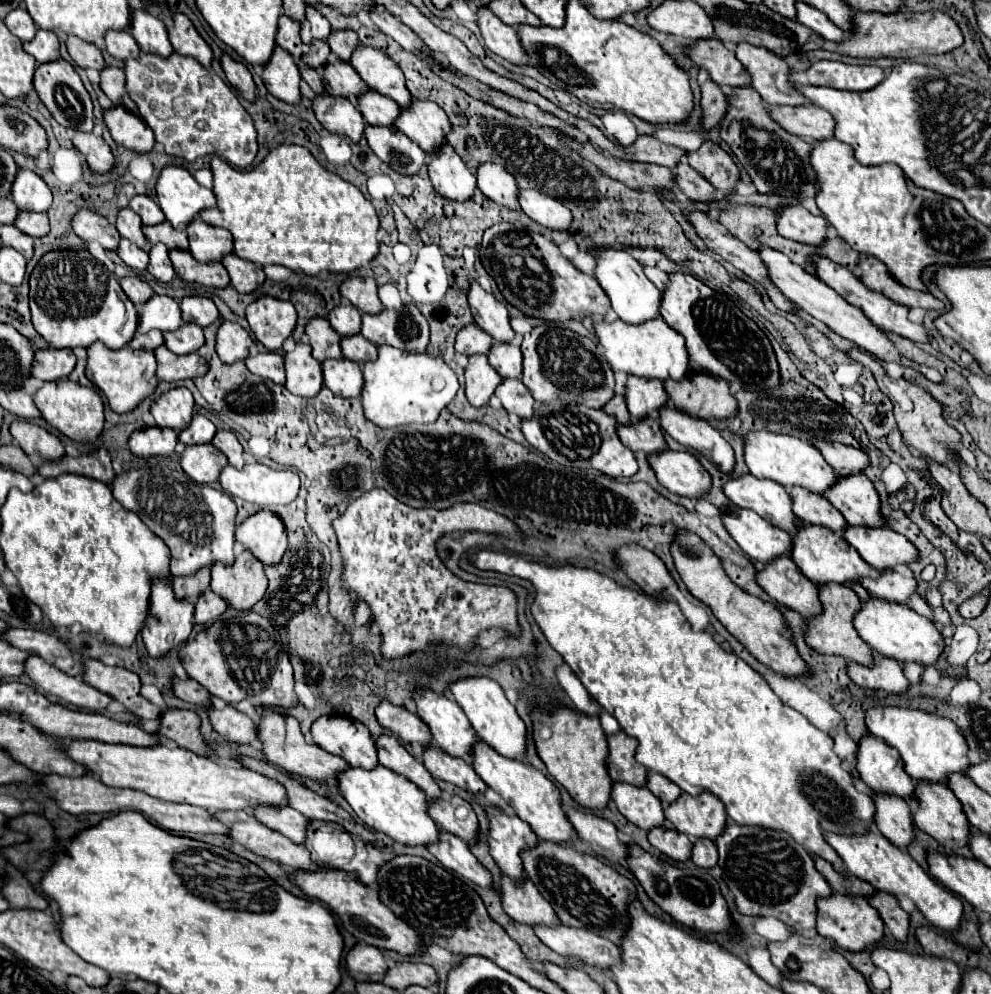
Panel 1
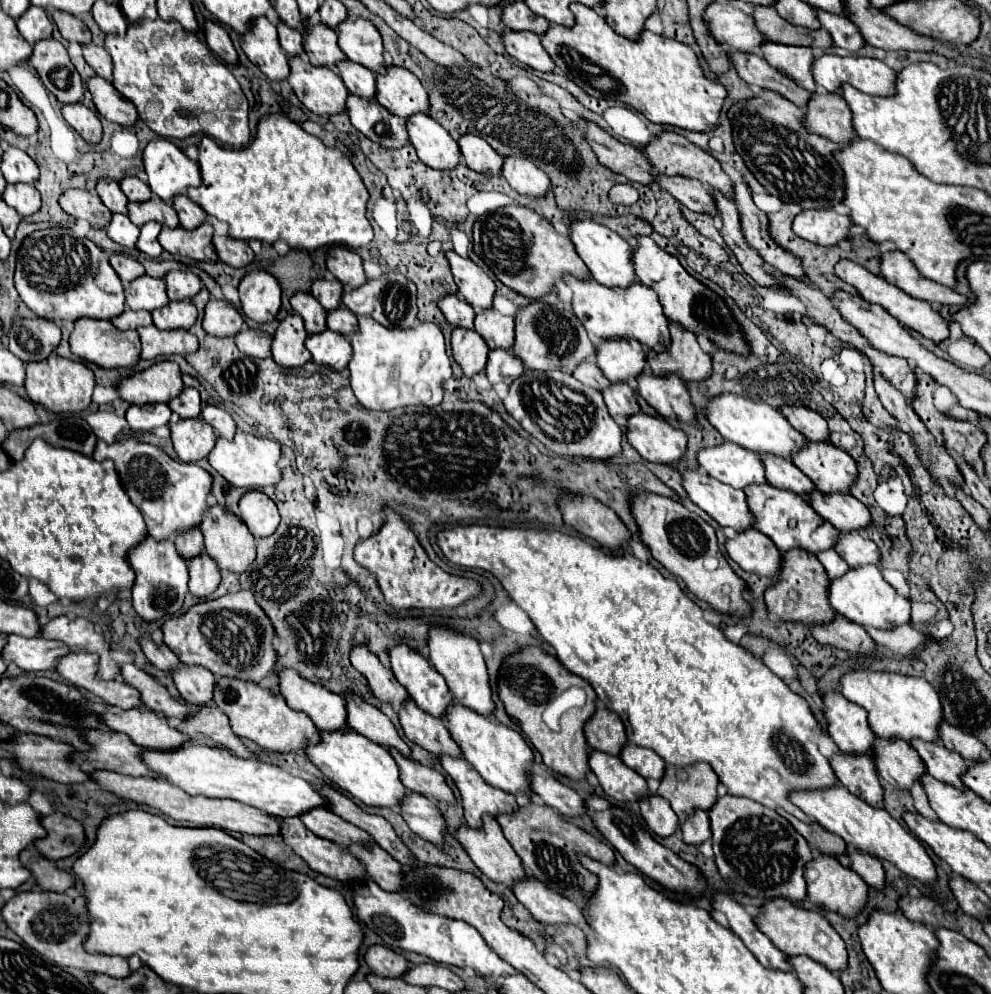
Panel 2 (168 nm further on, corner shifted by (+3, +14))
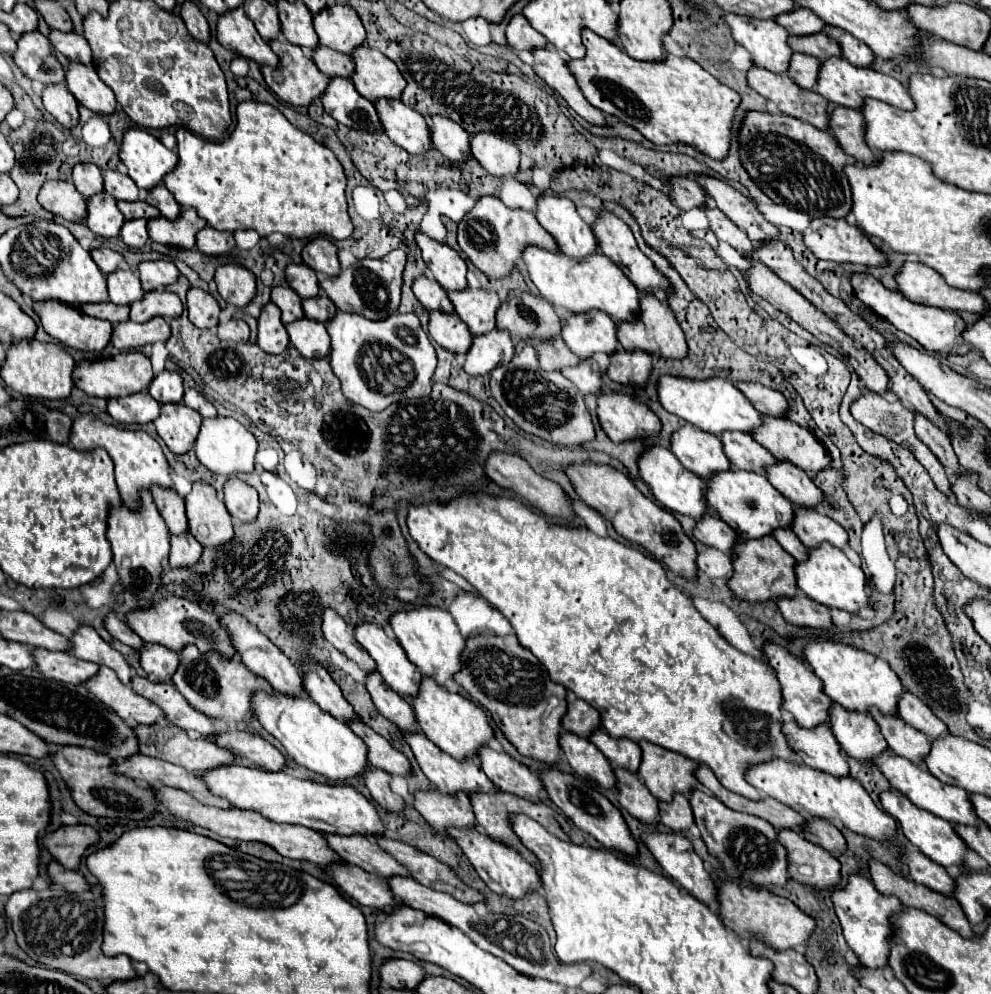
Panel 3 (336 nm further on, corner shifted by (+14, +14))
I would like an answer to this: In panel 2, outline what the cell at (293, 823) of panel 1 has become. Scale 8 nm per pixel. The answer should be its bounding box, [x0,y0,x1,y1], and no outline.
[300,807,374,847]

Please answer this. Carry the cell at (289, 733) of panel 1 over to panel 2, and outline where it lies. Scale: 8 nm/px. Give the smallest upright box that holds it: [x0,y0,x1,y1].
[212,677,318,753]

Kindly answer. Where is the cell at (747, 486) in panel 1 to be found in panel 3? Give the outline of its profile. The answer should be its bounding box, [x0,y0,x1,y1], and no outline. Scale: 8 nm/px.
[671,423,731,479]

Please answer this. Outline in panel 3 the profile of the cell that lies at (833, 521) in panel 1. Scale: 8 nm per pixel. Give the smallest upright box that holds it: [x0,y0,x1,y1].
[721,433,777,473]

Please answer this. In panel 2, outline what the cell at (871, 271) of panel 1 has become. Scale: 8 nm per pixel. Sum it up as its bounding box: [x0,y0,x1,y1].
[882,251,968,305]

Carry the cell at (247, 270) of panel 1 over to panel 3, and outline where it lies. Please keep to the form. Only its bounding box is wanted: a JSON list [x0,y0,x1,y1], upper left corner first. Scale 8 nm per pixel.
[197,227,235,255]

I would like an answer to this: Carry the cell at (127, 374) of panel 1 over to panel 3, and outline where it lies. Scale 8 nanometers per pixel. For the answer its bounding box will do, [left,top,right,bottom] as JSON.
[33,301,113,351]

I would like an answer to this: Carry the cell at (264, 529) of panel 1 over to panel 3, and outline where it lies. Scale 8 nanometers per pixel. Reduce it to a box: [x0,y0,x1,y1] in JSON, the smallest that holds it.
[225,477,259,523]

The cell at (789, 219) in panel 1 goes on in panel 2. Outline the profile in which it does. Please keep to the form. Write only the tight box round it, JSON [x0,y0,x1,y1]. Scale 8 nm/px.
[792,209,852,247]

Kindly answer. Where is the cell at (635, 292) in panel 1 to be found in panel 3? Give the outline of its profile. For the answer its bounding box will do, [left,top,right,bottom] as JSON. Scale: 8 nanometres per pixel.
[537,195,599,261]

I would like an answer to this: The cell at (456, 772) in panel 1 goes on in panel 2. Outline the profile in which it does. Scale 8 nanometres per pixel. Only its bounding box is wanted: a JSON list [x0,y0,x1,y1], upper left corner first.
[398,699,460,757]

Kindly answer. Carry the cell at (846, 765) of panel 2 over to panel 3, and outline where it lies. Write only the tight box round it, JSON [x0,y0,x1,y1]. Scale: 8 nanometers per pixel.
[783,723,849,777]

